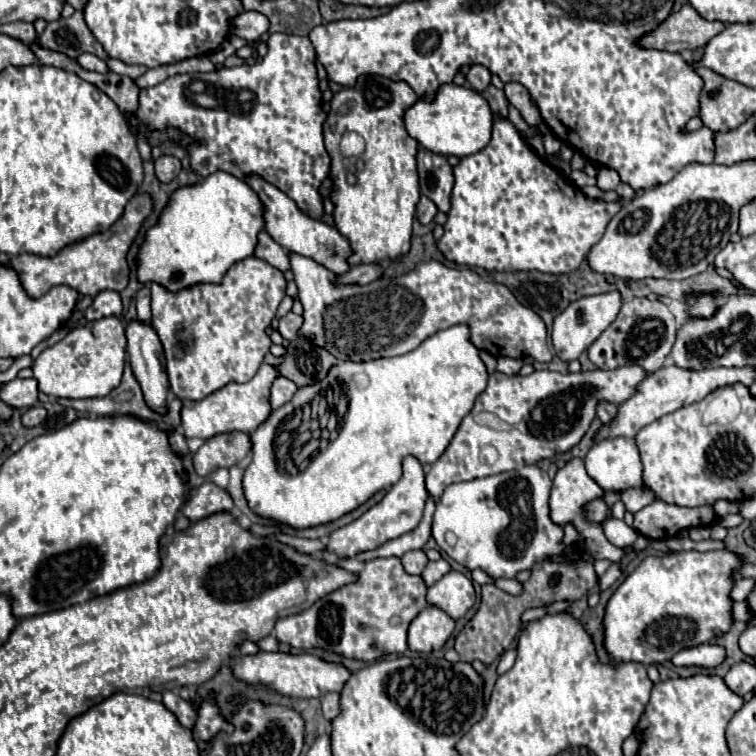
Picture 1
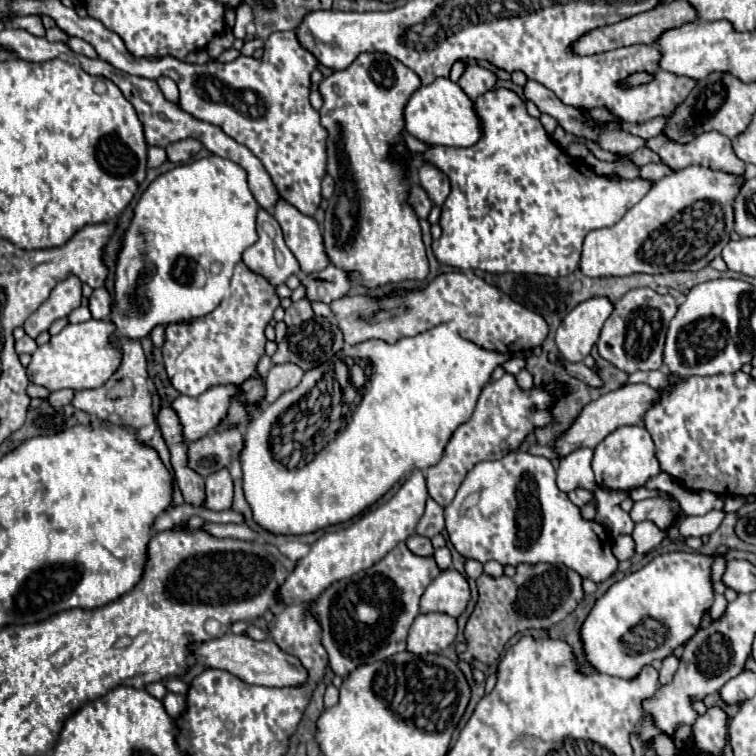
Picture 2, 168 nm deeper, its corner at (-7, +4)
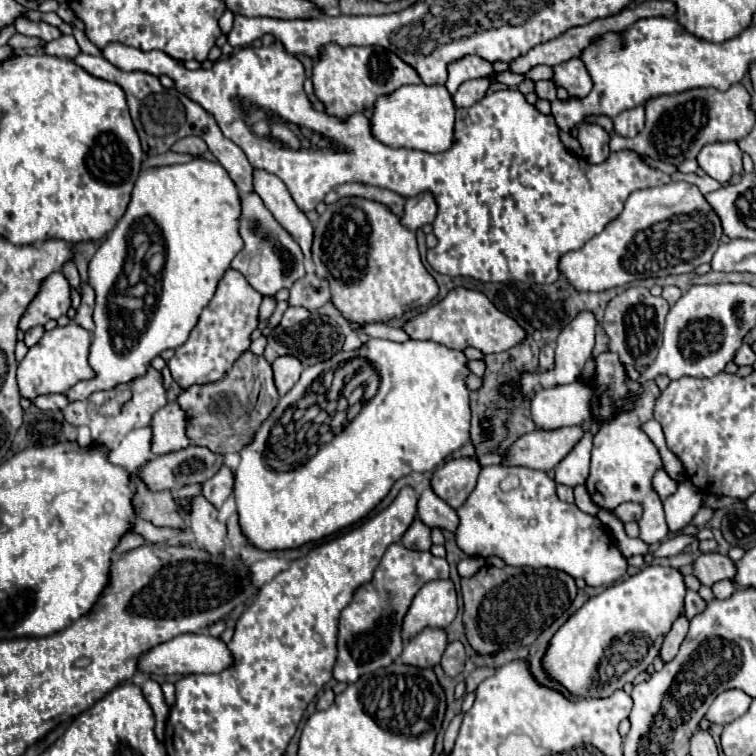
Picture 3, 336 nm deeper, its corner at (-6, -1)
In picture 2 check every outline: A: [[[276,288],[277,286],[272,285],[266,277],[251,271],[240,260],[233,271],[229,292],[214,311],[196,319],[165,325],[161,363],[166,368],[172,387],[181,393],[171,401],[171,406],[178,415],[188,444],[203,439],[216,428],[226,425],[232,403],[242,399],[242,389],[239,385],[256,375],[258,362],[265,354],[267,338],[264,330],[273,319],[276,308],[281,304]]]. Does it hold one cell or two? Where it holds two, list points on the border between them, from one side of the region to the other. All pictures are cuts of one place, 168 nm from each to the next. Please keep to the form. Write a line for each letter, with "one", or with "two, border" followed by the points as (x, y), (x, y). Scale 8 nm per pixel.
A: two, border (238, 385), (235, 383), (215, 384), (208, 387), (198, 396), (180, 394)

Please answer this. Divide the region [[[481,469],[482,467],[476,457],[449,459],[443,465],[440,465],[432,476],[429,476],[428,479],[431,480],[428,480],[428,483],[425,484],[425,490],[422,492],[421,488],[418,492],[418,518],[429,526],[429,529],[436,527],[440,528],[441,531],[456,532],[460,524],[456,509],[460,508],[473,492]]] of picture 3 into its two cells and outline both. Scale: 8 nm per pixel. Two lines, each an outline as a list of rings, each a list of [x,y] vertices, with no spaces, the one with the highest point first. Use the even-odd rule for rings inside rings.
[[[476,457],[449,459],[429,476],[428,483],[441,500],[457,509],[473,492],[481,469]]]
[[[429,483],[425,484],[425,490],[418,492],[417,501],[418,518],[429,529],[440,528],[441,531],[456,532],[460,521],[456,509],[450,508],[444,500],[441,500]]]

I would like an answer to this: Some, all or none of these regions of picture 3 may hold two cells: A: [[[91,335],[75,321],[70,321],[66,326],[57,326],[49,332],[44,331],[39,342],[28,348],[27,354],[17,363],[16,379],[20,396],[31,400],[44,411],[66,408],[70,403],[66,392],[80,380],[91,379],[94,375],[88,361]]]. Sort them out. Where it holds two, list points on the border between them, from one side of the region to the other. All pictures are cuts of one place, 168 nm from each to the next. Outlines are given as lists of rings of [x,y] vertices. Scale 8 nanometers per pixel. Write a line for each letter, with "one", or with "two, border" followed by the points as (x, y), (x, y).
A: two, border (65, 393), (43, 394), (34, 402)

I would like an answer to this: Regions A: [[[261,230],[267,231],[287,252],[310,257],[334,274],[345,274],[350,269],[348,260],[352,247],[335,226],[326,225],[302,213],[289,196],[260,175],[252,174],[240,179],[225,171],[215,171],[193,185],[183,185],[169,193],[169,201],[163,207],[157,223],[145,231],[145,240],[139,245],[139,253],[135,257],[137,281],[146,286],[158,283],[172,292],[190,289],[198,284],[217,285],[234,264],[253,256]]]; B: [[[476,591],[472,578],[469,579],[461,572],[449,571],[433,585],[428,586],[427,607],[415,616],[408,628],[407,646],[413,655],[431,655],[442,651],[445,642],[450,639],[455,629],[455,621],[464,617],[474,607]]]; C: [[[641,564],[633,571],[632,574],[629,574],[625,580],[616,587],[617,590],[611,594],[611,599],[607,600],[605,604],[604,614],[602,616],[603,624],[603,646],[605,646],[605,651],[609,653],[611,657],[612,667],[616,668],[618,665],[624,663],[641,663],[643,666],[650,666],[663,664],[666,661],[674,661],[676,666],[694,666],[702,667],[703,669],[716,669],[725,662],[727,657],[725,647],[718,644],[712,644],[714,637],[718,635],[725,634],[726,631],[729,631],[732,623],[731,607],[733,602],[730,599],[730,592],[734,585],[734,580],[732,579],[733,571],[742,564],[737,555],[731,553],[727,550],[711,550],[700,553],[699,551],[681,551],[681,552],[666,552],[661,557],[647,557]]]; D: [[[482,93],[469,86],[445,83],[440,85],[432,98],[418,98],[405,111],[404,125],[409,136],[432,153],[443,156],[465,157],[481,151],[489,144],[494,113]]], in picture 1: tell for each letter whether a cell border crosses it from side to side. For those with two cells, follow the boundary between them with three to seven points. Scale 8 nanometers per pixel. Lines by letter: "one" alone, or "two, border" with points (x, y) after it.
A: two, border (244, 179), (244, 182), (260, 200), (264, 229)
B: two, border (428, 605), (438, 606), (455, 620)
C: two, border (711, 642), (700, 642), (694, 646), (679, 650), (671, 658), (673, 660)
D: one

